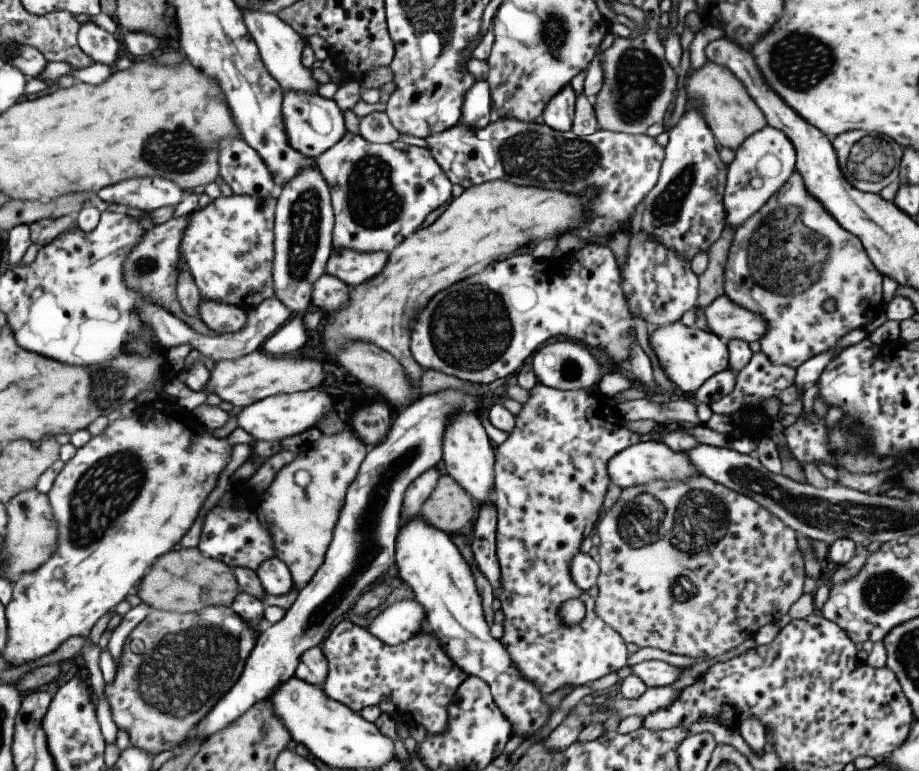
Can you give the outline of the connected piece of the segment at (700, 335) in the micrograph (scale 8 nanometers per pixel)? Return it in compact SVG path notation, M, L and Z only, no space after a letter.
M682 321L650 330L649 345L654 350L662 370L681 395L694 395L703 382L728 369L730 364L729 350L722 338L712 331L686 326Z

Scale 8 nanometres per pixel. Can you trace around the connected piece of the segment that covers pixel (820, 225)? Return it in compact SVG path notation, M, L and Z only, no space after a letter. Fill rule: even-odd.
M798 171L786 179L786 182L760 207L750 218L747 218L738 228L736 228L728 253L724 271L725 295L733 303L742 306L747 311L758 313L767 322L766 334L761 338L761 351L768 357L768 360L775 365L788 365L797 369L806 360L813 356L826 352L851 330L864 328L872 318L878 318L886 310L886 303L883 301L883 274L872 264L864 250L862 241L848 232L840 223L823 207L823 204L814 198L806 188L802 175ZM833 298L836 301L834 312L824 312L822 304L825 300Z

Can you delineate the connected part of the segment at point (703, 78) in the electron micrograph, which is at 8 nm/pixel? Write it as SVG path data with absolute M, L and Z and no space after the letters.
M708 60L700 70L693 71L692 73L688 70L688 76L687 82L685 83L688 102L692 105L696 103L701 106L709 129L712 130L715 139L723 147L728 147L735 151L746 138L750 137L751 134L762 130L767 125L764 113L760 110L760 107L756 102L752 100L752 97L748 94L748 91L742 82L736 78L735 74L730 72L730 69L718 66L715 62Z

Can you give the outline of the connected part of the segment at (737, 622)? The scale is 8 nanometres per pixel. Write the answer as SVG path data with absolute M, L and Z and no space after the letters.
M704 475L688 477L684 481L653 480L645 485L623 488L612 508L602 514L594 532L598 533L601 542L598 547L600 574L597 578L599 596L595 600L596 614L622 636L624 643L632 642L639 649L652 646L690 658L706 657L707 660L716 658L736 648L745 640L754 639L759 628L777 623L784 614L789 614L789 608L804 594L802 588L806 582L807 572L795 530L743 493L738 494Z

